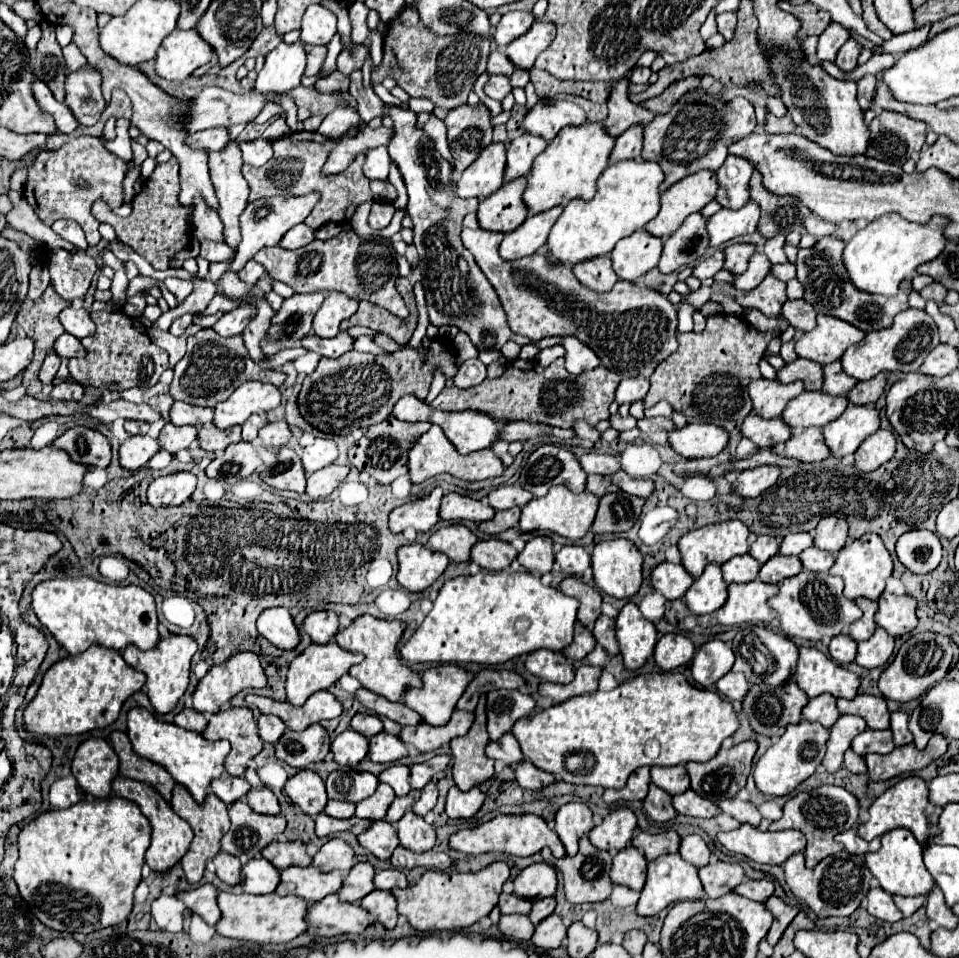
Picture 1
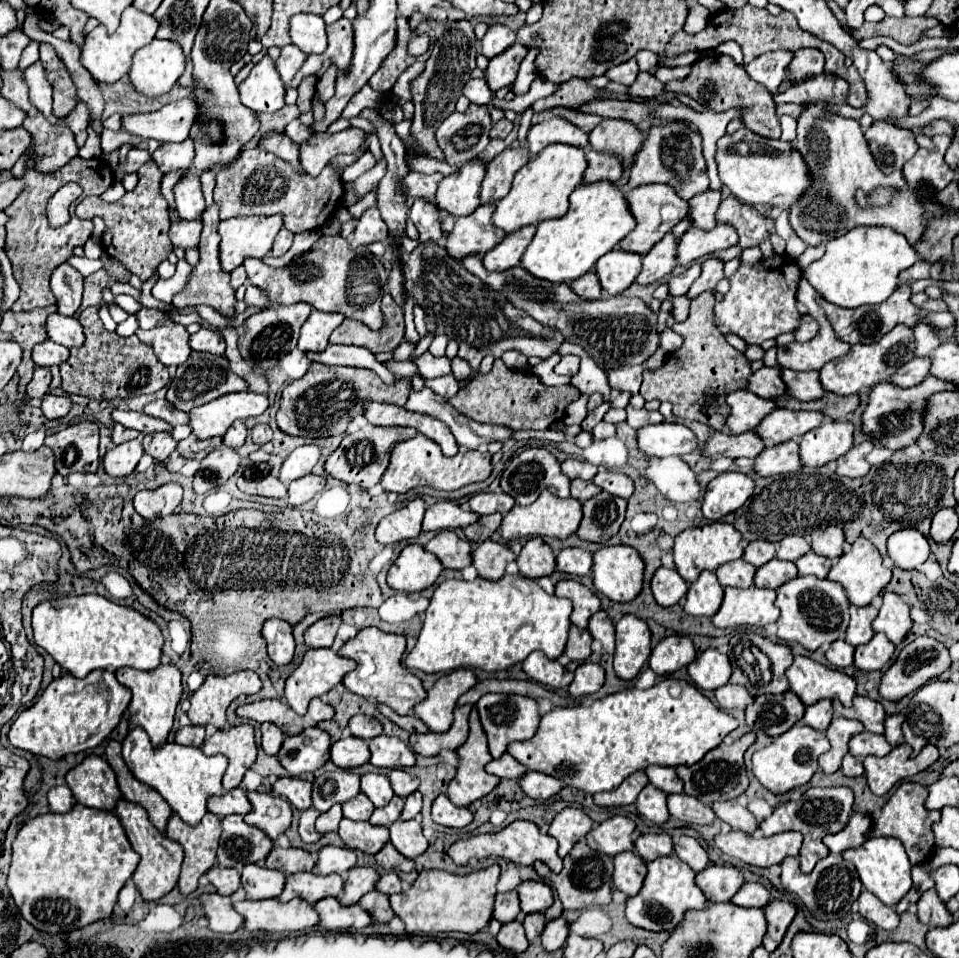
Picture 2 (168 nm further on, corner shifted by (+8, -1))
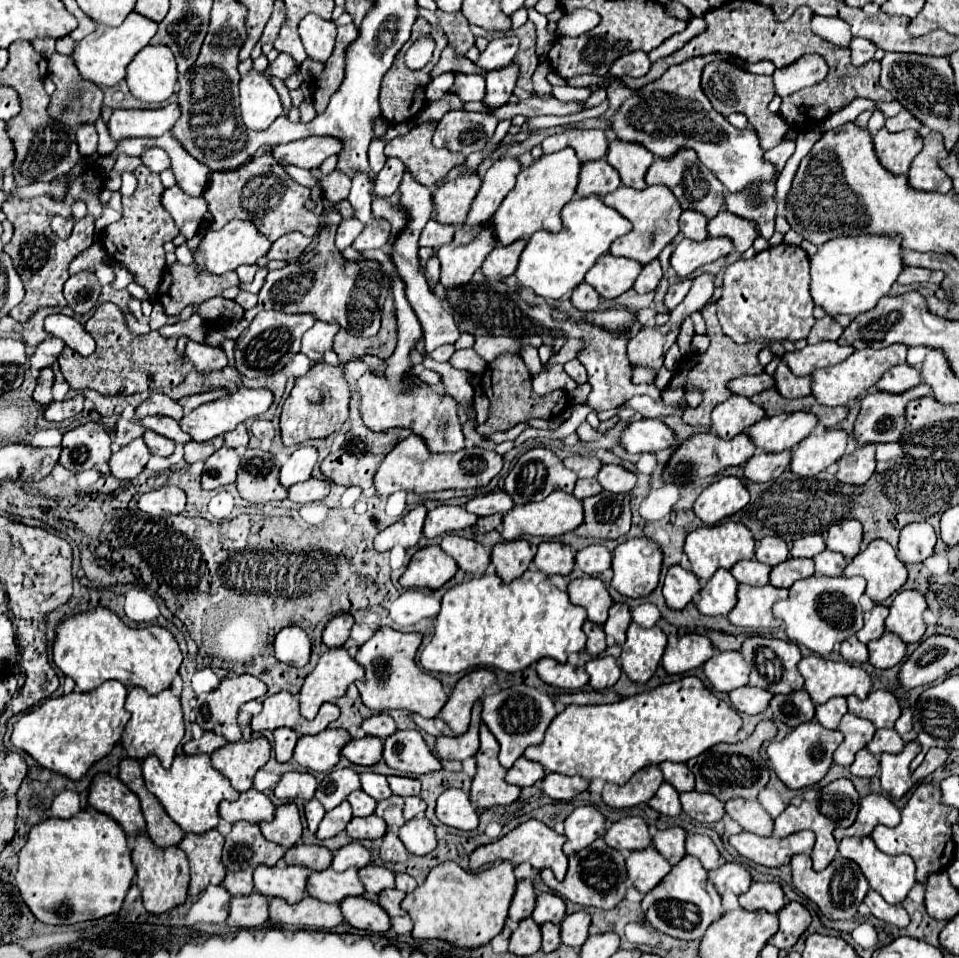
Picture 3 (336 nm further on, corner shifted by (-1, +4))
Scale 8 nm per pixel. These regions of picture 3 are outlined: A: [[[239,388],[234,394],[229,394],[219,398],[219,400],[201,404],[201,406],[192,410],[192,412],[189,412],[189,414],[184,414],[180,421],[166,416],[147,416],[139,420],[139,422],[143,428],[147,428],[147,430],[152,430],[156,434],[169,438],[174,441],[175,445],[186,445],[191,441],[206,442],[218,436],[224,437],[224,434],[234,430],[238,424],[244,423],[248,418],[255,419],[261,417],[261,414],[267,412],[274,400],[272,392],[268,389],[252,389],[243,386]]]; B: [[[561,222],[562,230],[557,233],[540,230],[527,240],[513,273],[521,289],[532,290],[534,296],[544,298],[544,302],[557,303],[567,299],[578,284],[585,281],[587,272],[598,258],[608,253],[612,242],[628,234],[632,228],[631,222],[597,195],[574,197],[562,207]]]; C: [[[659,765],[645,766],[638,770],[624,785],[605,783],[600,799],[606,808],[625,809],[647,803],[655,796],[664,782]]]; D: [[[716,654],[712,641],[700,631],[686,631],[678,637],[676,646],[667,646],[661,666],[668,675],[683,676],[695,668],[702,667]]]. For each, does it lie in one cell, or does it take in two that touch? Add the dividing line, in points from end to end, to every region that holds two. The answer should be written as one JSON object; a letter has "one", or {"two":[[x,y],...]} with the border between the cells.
{"A":{"two":[[179,421],[178,424],[192,440]]},"B":"one","C":"one","D":"one"}

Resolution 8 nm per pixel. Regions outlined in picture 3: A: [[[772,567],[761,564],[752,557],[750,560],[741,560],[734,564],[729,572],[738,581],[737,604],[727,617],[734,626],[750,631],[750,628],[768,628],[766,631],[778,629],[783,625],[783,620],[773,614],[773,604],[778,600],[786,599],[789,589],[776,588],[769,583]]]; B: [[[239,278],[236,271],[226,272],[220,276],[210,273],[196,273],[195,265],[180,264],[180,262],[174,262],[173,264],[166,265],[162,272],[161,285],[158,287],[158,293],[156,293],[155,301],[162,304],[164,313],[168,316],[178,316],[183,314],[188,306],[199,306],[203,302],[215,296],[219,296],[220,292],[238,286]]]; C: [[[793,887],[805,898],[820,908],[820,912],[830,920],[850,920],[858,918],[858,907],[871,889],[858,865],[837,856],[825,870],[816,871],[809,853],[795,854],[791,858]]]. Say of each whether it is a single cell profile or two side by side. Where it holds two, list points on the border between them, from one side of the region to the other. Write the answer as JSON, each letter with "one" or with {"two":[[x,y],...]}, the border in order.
{"A":{"two":[[769,583],[761,586],[745,583],[739,584]]},"B":"one","C":"one"}

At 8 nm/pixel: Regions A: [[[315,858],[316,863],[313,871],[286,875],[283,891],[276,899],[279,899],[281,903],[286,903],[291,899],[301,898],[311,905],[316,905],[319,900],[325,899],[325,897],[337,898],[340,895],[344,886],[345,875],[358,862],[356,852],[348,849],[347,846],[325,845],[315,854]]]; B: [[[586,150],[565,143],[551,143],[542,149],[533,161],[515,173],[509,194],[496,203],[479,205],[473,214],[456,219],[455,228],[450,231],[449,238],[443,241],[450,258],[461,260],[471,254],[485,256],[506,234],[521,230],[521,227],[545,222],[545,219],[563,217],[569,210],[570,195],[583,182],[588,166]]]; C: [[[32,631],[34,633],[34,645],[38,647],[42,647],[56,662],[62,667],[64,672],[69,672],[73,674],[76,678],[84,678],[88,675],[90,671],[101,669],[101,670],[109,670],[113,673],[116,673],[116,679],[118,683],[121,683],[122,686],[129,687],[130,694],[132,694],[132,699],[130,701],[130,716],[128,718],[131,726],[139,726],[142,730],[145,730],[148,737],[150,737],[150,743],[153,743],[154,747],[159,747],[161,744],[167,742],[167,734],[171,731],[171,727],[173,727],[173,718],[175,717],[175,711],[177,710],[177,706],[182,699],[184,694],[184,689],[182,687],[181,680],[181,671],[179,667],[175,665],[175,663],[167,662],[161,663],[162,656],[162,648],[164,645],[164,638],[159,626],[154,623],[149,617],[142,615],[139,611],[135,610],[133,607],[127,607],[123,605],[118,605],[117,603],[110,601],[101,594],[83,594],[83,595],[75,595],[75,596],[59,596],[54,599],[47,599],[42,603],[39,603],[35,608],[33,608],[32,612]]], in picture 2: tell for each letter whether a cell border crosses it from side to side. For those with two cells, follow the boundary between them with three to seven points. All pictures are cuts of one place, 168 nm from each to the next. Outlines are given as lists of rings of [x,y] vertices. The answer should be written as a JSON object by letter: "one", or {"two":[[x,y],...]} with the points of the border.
{"A":{"two":[[313,871],[321,875],[334,872],[344,877]]},"B":{"two":[[496,203],[491,215],[492,222],[506,233]]},"C":{"two":[[160,663],[147,670],[137,669],[132,666],[121,666],[115,672]]}}

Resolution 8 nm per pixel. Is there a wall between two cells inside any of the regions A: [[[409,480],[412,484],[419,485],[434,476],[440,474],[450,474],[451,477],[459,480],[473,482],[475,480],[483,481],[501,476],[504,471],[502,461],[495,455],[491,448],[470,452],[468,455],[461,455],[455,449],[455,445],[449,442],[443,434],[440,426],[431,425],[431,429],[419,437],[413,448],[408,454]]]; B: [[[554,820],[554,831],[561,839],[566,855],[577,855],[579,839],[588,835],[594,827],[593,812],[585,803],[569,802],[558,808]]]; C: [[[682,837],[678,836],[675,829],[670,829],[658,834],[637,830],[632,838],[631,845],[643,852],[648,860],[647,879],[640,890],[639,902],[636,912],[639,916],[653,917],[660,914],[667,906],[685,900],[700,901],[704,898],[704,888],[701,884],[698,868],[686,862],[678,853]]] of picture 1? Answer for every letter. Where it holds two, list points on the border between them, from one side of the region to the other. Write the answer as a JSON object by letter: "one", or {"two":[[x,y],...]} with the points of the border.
{"A":"one","B":"one","C":{"two":[[677,853],[664,853],[648,862]]}}

